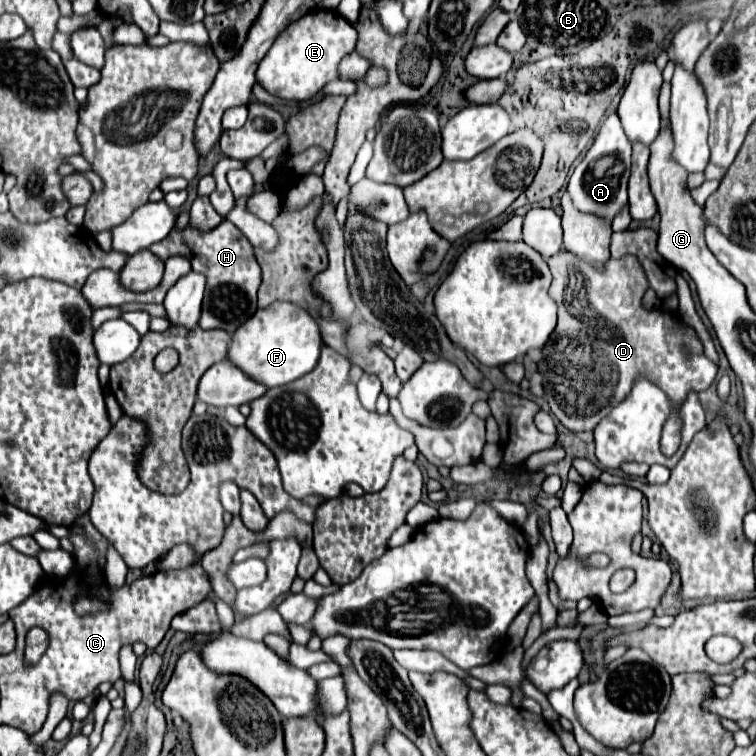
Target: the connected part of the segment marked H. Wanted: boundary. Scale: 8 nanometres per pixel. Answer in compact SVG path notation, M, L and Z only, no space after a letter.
M224 219L218 227L210 231L200 231L190 225L184 229L172 229L162 243L154 243L150 251L166 261L172 255L184 255L190 259L192 269L206 277L206 293L202 303L202 329L224 329L234 333L244 321L248 321L256 313L256 291L260 287L260 265L254 257L254 247L250 241L234 227L228 219Z

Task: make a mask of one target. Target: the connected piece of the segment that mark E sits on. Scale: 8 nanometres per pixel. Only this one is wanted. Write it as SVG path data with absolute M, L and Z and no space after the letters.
M314 11L290 23L260 61L256 81L284 101L312 99L328 81L336 79L338 63L356 47L356 29L336 11Z

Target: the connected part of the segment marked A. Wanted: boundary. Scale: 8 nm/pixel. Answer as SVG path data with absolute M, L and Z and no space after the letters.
M614 111L602 123L600 133L596 135L592 147L588 149L586 157L578 163L578 167L574 169L574 173L570 177L568 191L570 191L574 205L580 207L580 211L596 213L610 221L614 219L614 215L628 201L626 189L628 189L628 177L630 177L630 153L632 153L630 141L622 129L618 113Z

